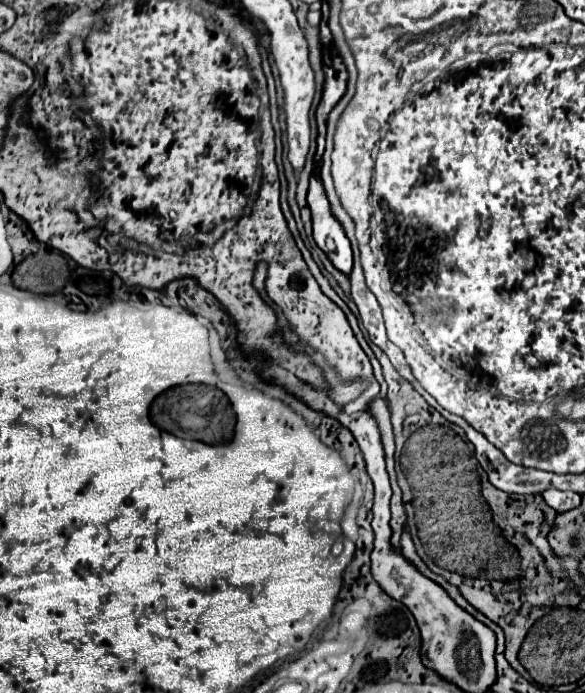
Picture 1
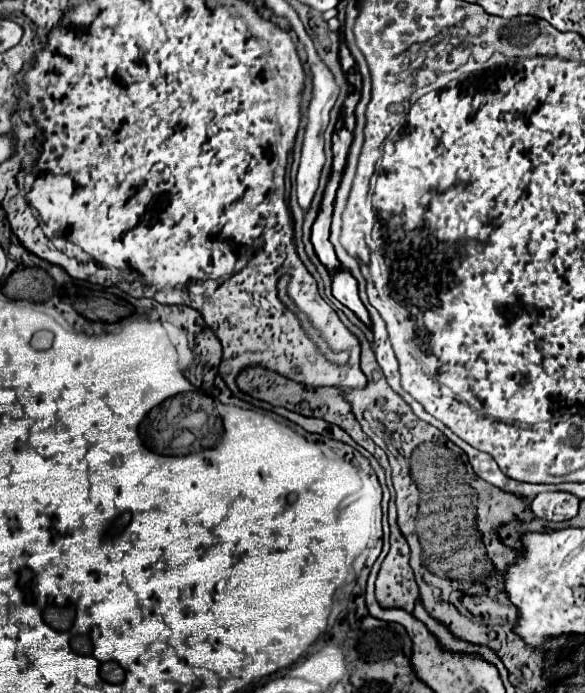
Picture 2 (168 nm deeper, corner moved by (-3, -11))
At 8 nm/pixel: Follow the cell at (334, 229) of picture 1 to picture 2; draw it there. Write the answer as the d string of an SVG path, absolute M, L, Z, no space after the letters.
M344 268L336 270L336 274L332 276L332 294L336 300L340 300L344 306L348 306L368 328L372 328L370 314L358 296L358 284Z

